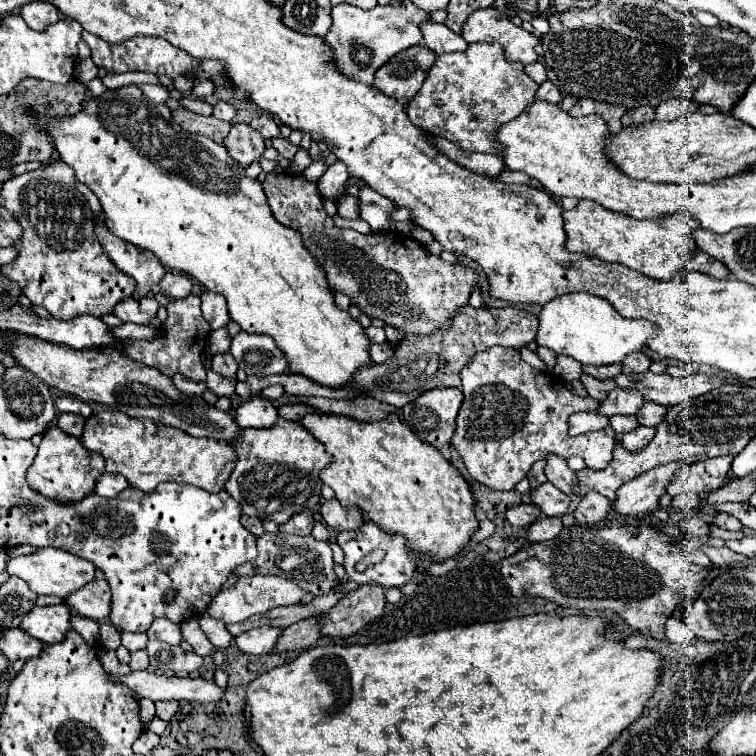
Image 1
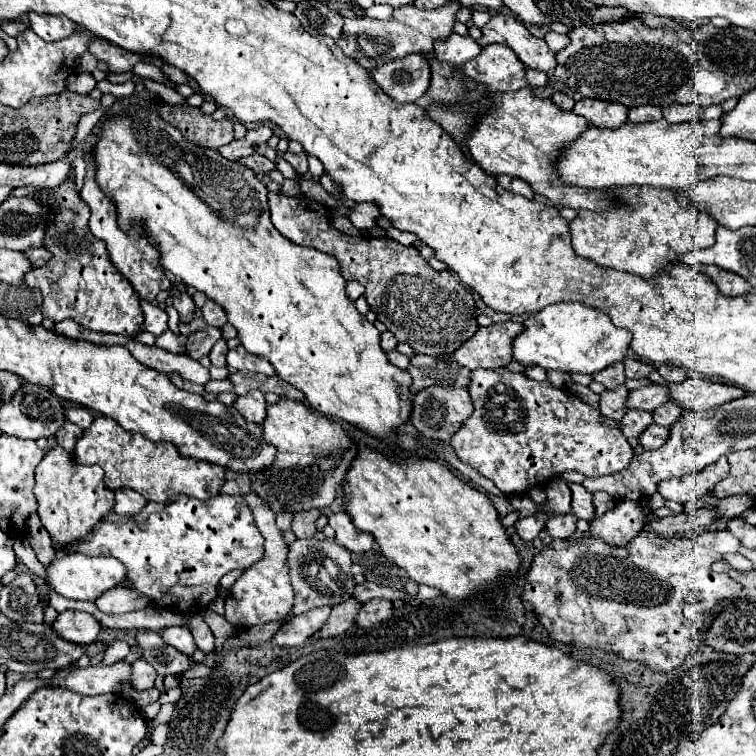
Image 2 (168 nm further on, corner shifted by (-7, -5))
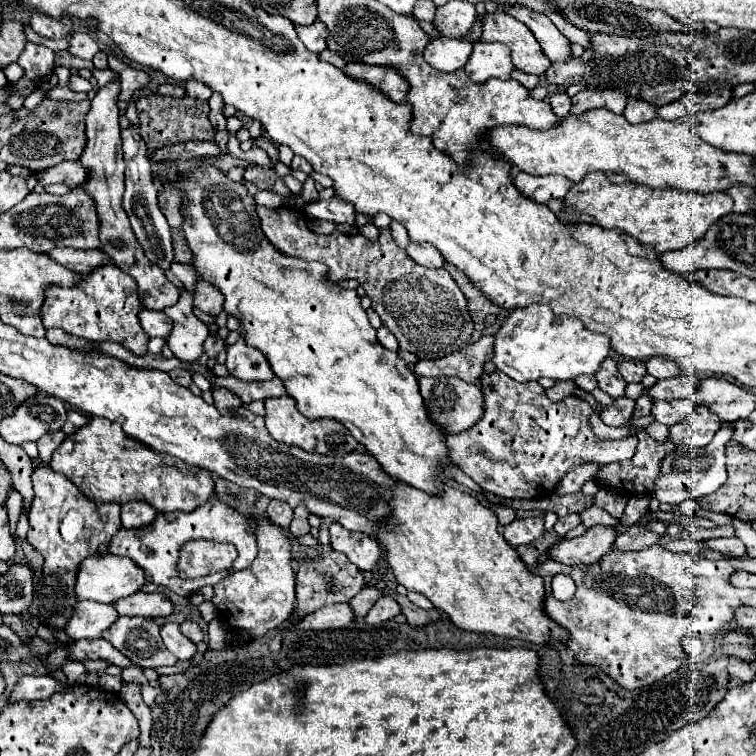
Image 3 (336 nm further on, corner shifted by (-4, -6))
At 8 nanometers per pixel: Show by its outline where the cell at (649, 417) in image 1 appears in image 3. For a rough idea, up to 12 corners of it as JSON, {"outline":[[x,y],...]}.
{"outline":[[655,400],[657,422],[673,426],[693,412],[695,400]]}

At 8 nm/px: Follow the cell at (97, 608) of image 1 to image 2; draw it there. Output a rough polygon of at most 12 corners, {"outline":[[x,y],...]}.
{"outline":[[112,587],[94,603],[106,615],[150,605],[130,587]]}

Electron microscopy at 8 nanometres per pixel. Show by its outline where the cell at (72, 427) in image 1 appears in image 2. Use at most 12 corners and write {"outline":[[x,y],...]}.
{"outline":[[66,421],[56,433],[58,445],[72,453],[84,433],[82,427]]}

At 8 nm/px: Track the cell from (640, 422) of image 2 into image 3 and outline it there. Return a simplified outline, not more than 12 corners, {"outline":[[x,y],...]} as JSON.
{"outline":[[647,394],[639,396],[635,416],[651,414],[651,398]]}

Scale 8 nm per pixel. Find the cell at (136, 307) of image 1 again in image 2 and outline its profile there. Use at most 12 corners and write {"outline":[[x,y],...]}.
{"outline":[[140,301],[144,331],[160,335],[168,329],[168,313]]}

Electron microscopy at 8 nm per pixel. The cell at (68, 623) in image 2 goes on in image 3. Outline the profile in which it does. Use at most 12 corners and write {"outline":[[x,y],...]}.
{"outline":[[77,602],[65,632],[99,638],[119,614],[113,604]]}

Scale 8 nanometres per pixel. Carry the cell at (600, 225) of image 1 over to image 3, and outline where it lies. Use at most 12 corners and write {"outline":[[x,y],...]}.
{"outline":[[573,184],[569,208],[655,252],[685,248],[731,212],[725,192]]}

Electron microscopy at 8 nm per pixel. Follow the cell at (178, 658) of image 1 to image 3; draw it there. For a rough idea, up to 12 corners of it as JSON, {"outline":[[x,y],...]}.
{"outline":[[119,616],[103,638],[141,668],[173,666],[149,618]]}

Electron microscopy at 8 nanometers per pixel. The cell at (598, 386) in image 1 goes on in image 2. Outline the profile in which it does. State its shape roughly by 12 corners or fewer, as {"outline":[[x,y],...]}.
{"outline":[[624,385],[600,395],[600,411],[621,421],[628,389]]}

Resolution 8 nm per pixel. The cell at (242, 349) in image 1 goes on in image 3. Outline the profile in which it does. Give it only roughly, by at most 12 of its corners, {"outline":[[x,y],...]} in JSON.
{"outline":[[241,336],[227,350],[227,370],[243,382],[271,380],[269,360]]}

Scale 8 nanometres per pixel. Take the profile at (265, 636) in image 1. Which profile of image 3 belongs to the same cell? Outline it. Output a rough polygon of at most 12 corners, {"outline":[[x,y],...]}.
{"outline":[[349,604],[319,608],[299,628],[345,628],[355,614]]}

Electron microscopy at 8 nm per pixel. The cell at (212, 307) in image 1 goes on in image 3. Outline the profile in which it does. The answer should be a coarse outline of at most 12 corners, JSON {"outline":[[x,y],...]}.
{"outline":[[207,280],[195,282],[193,304],[217,316],[221,292]]}

